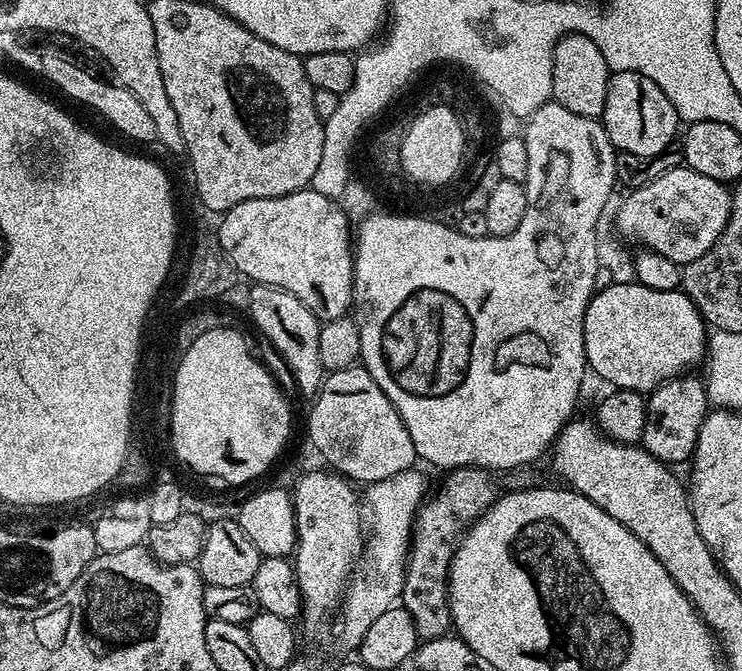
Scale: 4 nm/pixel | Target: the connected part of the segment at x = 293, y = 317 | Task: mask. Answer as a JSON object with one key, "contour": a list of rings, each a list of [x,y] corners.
{"contour":[[[253,283],[250,287],[250,302],[246,309],[252,315],[256,328],[272,343],[272,348],[284,359],[296,388],[307,398],[315,397],[325,378],[322,358],[318,358],[318,334],[321,321],[294,294],[269,284]]]}

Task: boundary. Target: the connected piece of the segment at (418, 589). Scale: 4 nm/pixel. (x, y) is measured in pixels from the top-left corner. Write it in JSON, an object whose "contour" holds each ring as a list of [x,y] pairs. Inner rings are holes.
{"contour":[[[453,468],[445,476],[448,477],[441,482],[440,489],[427,497],[418,513],[405,570],[402,606],[414,618],[420,640],[433,640],[452,628],[448,609],[448,567],[453,551],[472,521],[478,519],[498,496],[488,477],[491,475],[485,469]]]}

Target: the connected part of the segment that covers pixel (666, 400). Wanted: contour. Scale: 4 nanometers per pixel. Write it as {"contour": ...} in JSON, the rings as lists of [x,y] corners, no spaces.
{"contour":[[[696,374],[676,376],[659,384],[646,400],[646,426],[640,444],[645,452],[669,466],[691,461],[702,422],[710,411],[705,381],[692,375]]]}

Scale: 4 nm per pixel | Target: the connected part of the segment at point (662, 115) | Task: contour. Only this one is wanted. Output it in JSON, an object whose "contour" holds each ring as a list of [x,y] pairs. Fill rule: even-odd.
{"contour":[[[612,72],[608,77],[602,123],[612,145],[621,152],[653,156],[662,154],[677,139],[682,121],[670,98],[641,72]]]}

